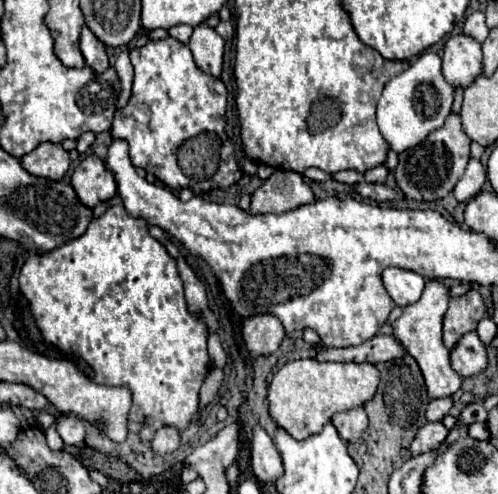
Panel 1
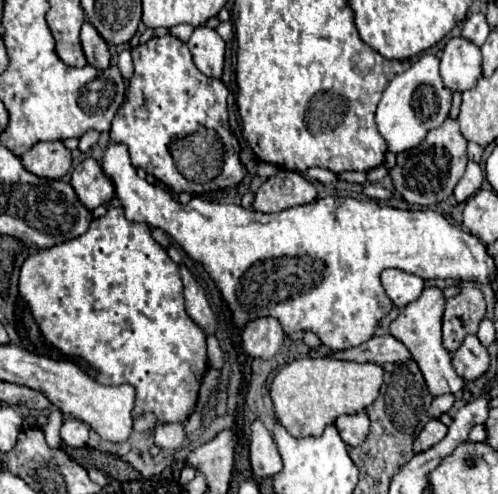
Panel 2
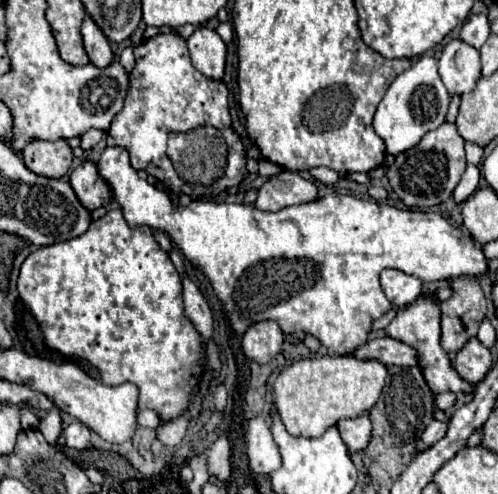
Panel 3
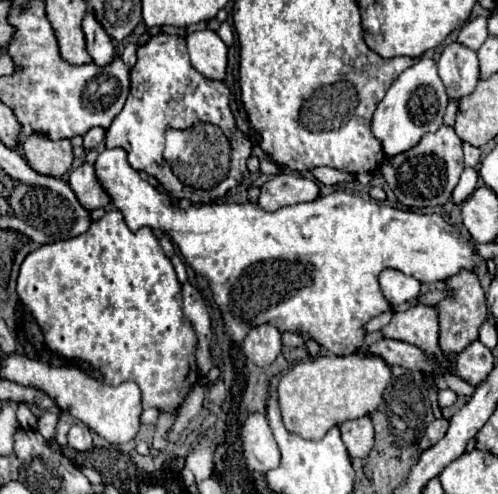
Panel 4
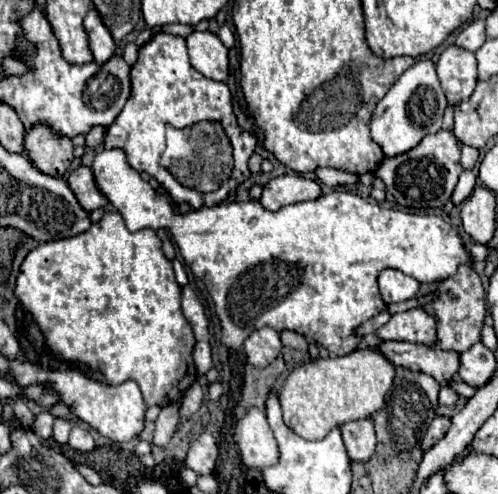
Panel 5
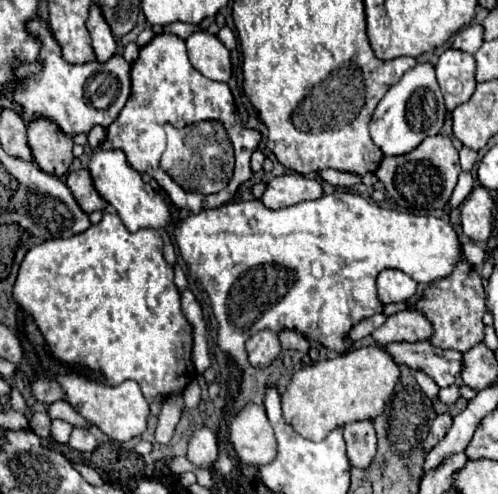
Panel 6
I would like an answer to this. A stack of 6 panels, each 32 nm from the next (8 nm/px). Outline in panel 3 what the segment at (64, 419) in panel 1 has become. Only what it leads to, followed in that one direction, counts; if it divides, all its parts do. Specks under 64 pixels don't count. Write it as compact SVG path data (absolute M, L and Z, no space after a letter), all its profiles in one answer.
M78 420L66 424L66 428L62 430L62 436L66 438L66 446L70 446L70 448L82 450L82 448L90 446L90 428Z

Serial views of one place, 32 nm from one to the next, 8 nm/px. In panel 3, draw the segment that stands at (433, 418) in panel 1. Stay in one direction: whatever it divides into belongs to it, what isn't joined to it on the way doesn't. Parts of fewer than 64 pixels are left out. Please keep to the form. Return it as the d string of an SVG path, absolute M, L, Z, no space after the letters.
M442 392L442 394L438 394L436 400L434 400L434 410L442 410L442 412L444 412L444 410L452 408L454 400L456 400L456 396L454 396L452 392Z

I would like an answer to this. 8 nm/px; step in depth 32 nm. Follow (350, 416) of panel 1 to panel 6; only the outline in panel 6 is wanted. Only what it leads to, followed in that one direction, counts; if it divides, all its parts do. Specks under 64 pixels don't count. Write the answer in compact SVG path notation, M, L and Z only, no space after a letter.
M372 420L346 424L342 430L344 430L344 442L350 462L354 466L366 468L376 454L376 432Z

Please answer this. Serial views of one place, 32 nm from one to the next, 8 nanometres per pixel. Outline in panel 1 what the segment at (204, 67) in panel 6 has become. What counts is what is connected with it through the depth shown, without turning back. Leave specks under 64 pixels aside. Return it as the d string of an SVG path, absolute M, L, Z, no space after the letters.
M208 24L196 26L188 46L200 70L210 76L220 76L224 58L224 38L214 28L210 28Z

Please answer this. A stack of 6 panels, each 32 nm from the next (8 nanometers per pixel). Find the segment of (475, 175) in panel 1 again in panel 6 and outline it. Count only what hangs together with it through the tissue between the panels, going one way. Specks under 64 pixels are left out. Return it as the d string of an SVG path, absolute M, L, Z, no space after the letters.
M462 172L460 178L458 178L458 184L456 184L454 192L452 192L452 198L450 198L452 208L460 206L466 200L466 196L472 192L472 188L474 188L474 176L470 172Z

